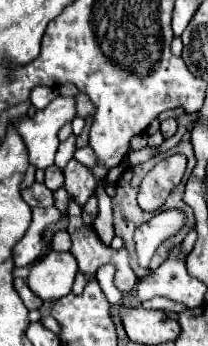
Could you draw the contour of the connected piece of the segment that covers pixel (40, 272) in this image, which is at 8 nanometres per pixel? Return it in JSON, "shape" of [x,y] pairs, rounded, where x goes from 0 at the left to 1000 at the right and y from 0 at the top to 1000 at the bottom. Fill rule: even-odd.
{"shape":[[[240,725],[202,754],[183,754],[135,795],[144,835],[212,870],[269,870],[346,841],[356,795],[375,783],[346,731]]]}

